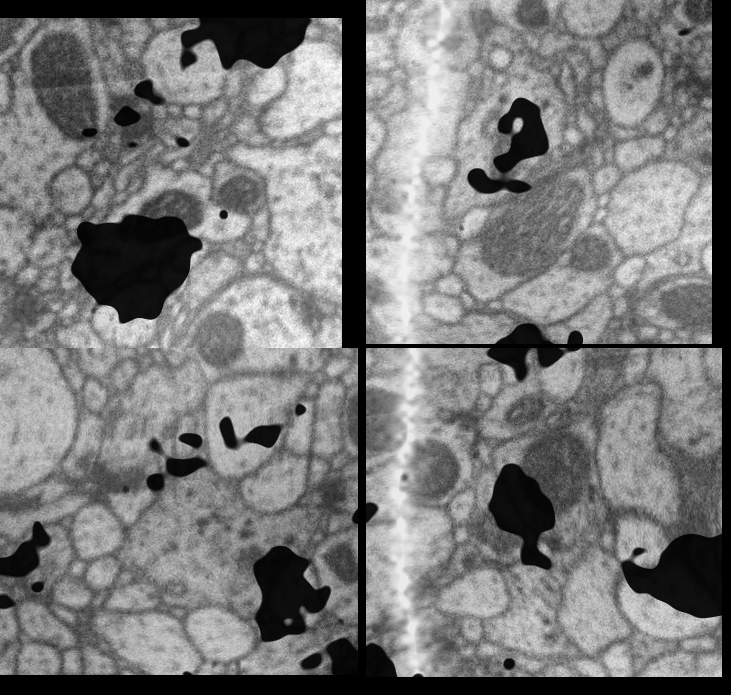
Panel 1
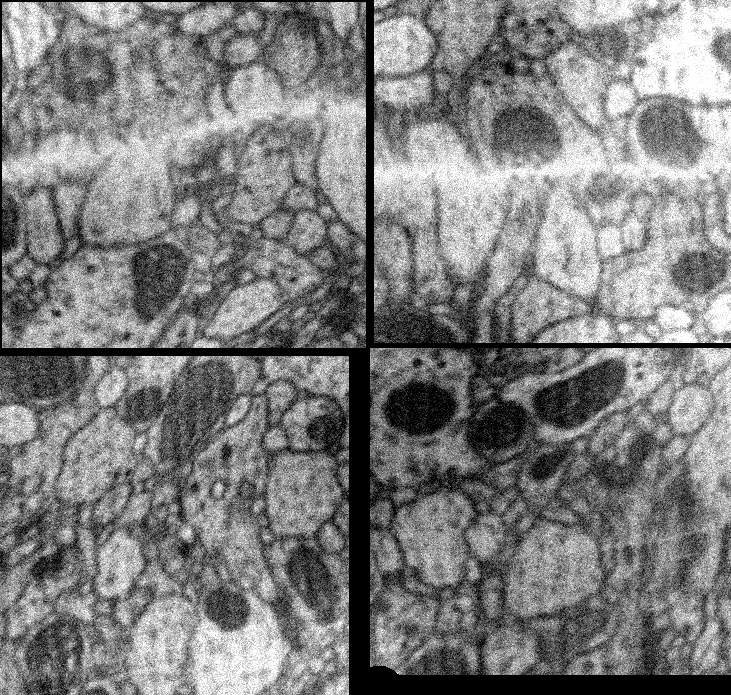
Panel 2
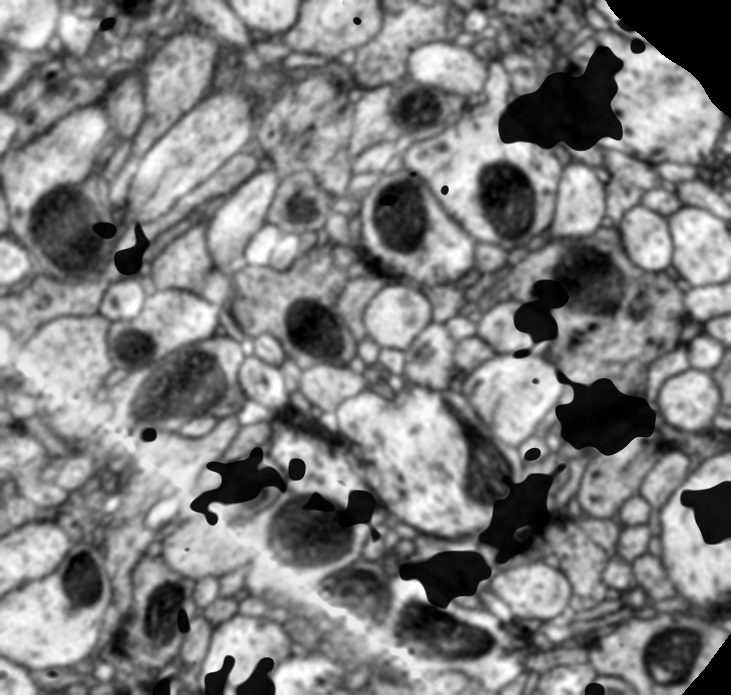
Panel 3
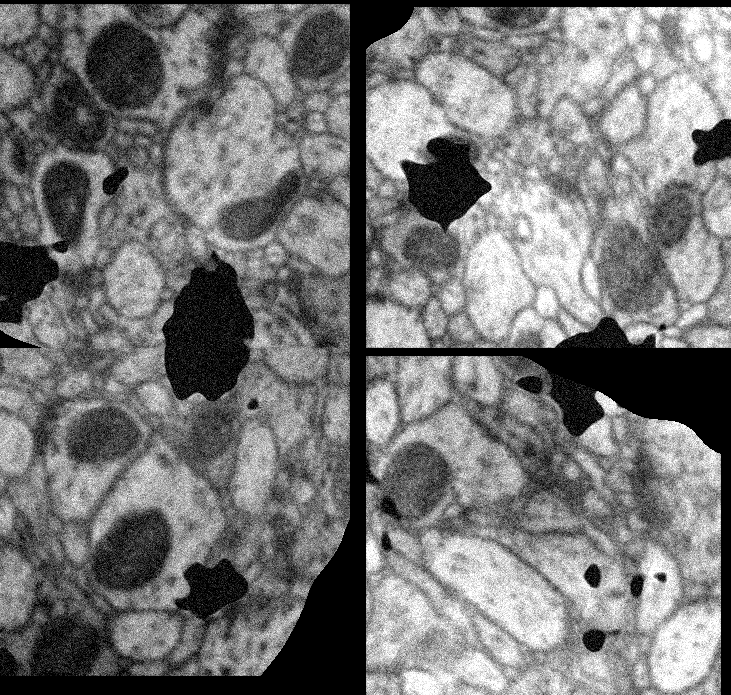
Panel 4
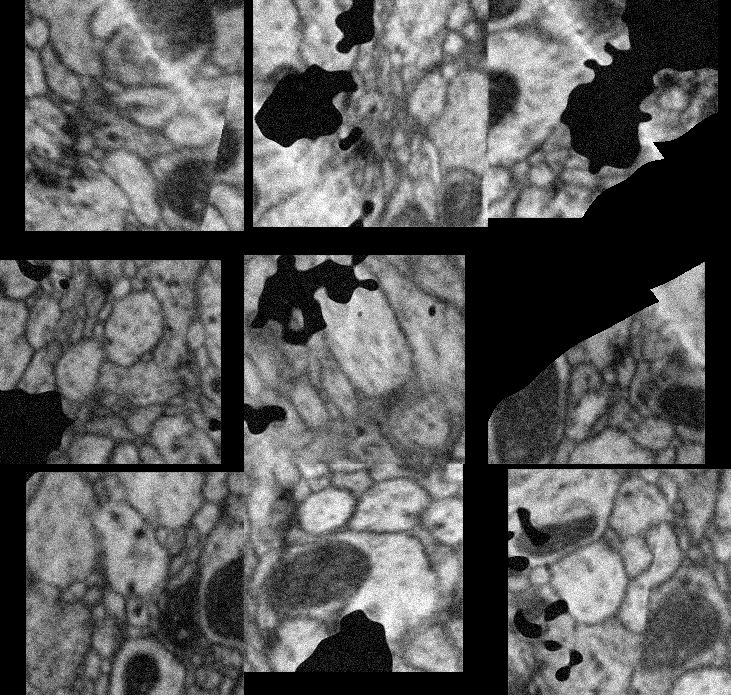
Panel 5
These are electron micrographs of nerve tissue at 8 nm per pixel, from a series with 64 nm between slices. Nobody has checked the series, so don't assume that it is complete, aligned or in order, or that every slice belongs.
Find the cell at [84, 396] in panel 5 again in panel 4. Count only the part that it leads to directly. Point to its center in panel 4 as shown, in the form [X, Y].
[112, 343]

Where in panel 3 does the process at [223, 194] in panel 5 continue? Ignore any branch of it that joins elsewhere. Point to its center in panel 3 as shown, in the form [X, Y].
[351, 300]

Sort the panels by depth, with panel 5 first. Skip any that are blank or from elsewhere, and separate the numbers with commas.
5, 4, 3, 2, 1

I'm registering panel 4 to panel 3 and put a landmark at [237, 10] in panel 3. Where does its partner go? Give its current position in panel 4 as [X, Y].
[665, 628]

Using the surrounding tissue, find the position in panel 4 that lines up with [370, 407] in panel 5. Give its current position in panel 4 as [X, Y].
[542, 659]

